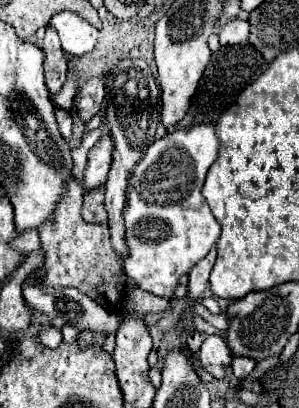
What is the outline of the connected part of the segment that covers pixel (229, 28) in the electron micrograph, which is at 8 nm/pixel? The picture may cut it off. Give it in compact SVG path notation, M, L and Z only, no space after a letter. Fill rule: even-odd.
M234 19L228 21L218 35L222 45L240 45L240 43L248 43L248 33L250 33L250 23L242 19Z

